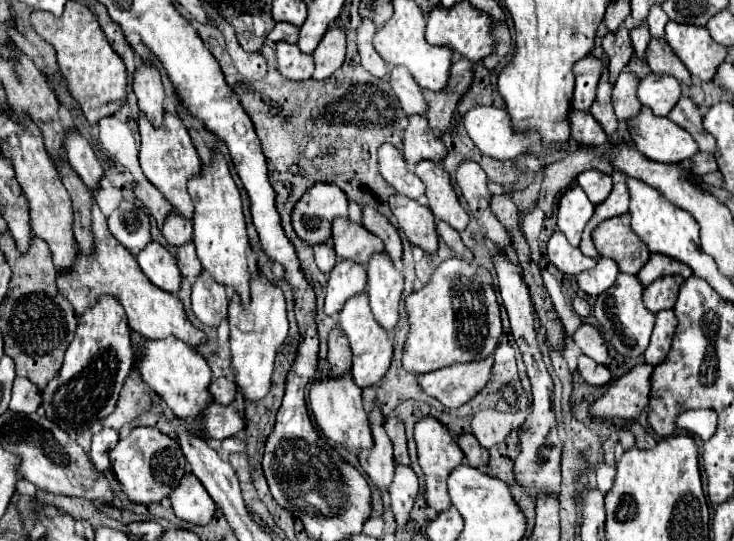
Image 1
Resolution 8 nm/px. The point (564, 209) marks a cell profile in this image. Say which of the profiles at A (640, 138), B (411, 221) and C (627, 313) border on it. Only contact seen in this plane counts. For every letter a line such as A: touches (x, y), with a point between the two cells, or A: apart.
A: apart
B: apart
C: apart

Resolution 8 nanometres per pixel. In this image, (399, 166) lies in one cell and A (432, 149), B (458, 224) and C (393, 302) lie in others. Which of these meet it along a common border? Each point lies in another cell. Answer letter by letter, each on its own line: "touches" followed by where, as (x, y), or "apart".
A: touches (404, 159)
B: touches (419, 179)
C: apart

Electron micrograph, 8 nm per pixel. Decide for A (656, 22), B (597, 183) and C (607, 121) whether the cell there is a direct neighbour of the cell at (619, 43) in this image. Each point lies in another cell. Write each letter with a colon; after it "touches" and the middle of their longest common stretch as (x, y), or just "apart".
A: apart
B: apart
C: touches (608, 76)

